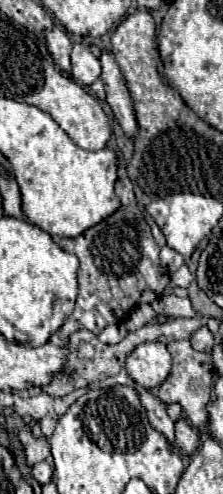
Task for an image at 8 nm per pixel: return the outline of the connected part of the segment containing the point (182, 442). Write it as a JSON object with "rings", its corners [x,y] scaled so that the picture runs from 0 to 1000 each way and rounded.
{"rings":[[[798,850],[789,854],[789,895],[780,907],[834,923],[861,923],[897,903],[897,887],[888,874],[834,854],[834,850]]]}

